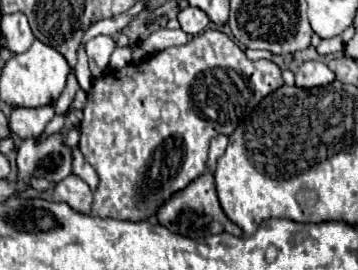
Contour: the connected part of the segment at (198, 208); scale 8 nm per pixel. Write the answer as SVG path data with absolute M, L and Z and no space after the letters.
M211 172L201 174L185 190L179 190L177 194L173 194L173 198L169 198L169 202L165 202L165 206L161 206L161 210L157 210L157 220L167 230L181 234L181 236L187 236L187 238L203 238L203 236L221 234L221 232L229 232L233 236L243 236L241 228L235 226L225 216L225 212L219 204L217 192L215 192L215 180L213 180Z

